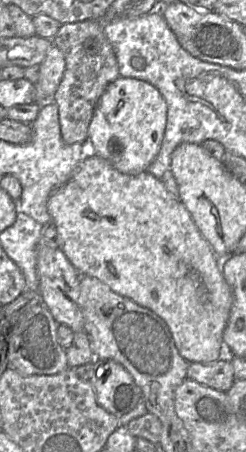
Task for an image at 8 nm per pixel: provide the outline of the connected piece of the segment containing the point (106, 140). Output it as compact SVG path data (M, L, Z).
M118 77L112 81L100 97L88 129L94 153L109 161L118 171L136 175L146 172L156 158L163 140L167 122L167 103L152 84L130 77Z

